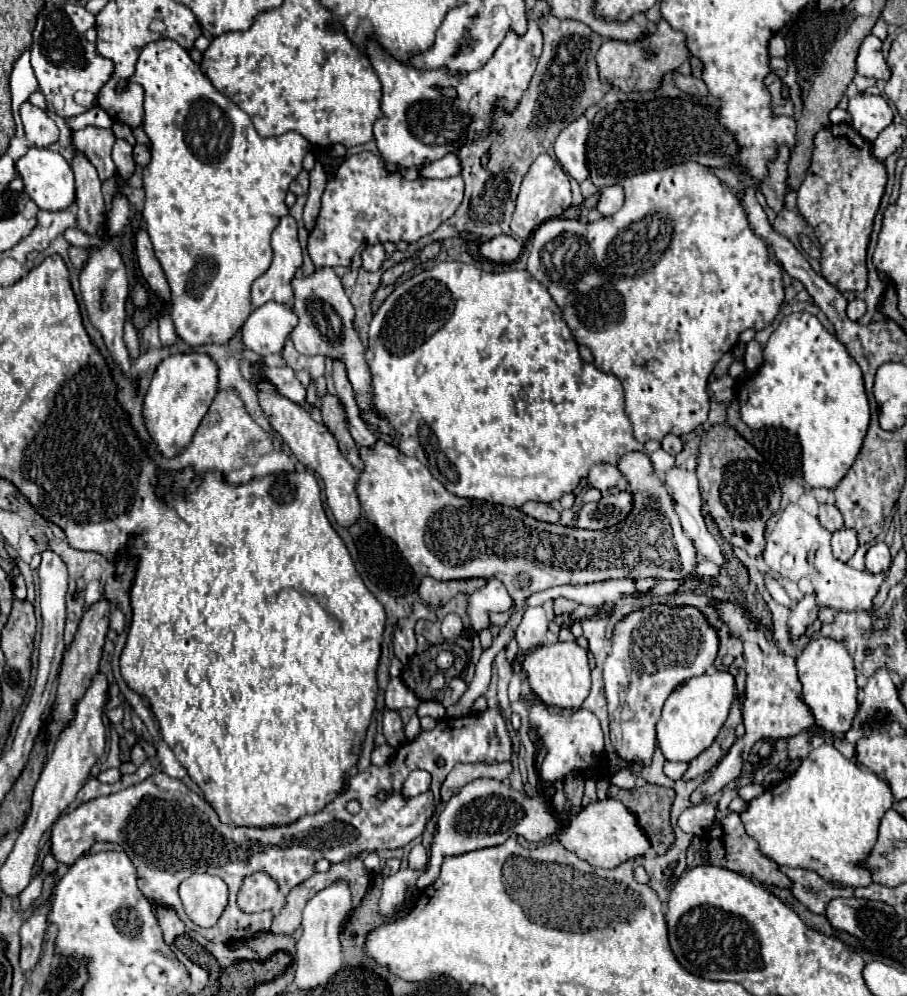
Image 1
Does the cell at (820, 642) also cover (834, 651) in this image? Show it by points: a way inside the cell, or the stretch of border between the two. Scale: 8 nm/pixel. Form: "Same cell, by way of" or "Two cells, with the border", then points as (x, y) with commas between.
Same cell, by way of (825, 644)

